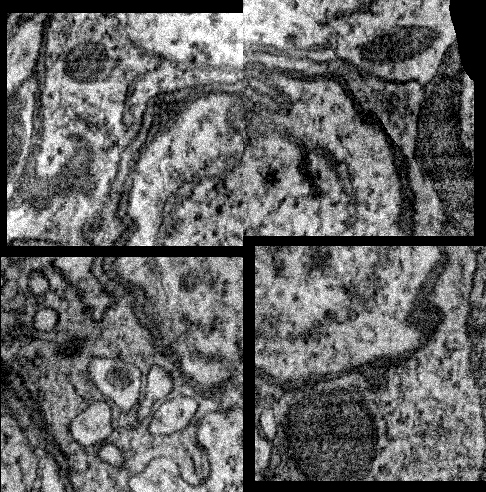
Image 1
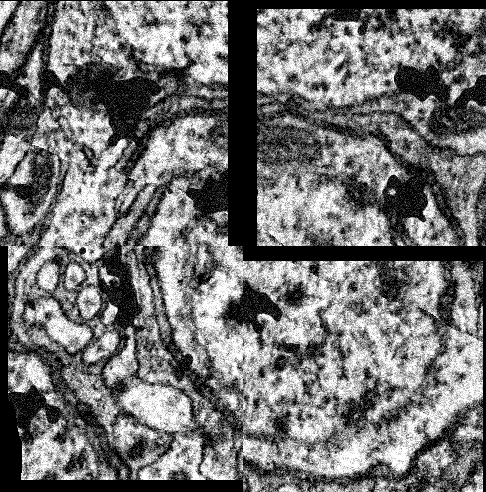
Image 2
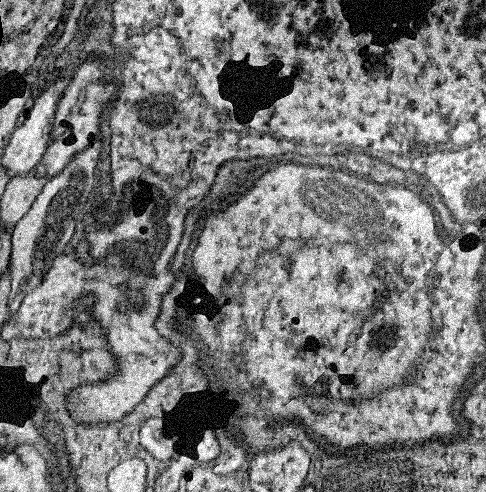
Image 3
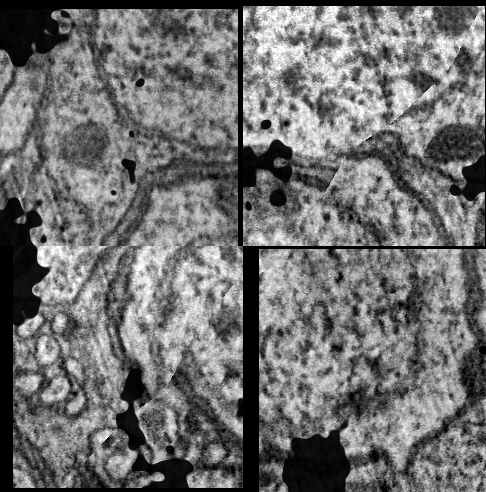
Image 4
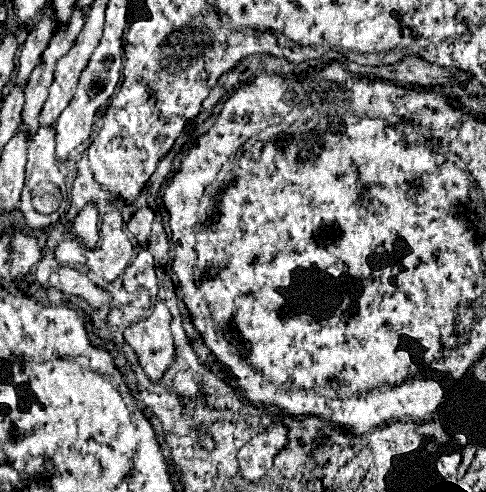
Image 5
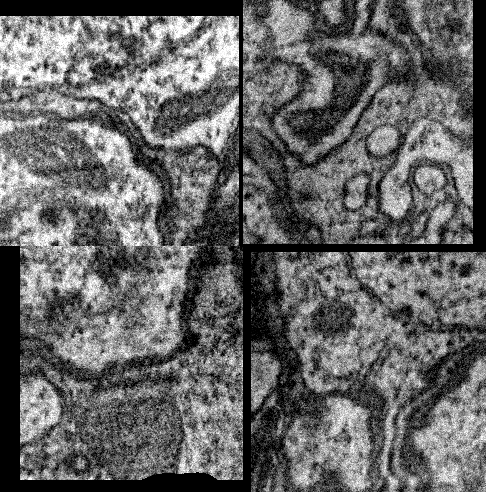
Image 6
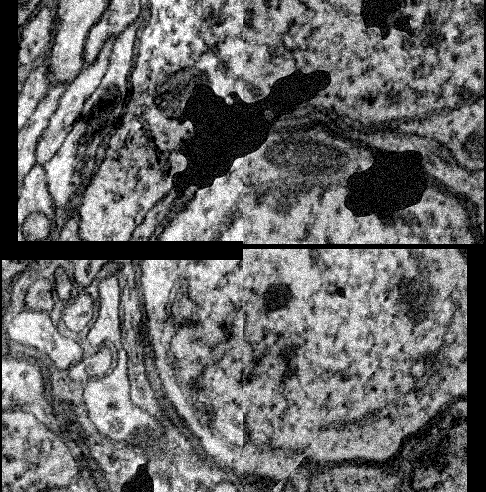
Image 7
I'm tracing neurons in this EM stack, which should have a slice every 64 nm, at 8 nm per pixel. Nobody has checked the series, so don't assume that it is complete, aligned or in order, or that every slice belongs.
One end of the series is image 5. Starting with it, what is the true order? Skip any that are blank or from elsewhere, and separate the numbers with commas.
5, 7, 2, 4, 1, 3, 6

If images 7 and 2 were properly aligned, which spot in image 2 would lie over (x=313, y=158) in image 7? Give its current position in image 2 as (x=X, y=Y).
(x=282, y=141)

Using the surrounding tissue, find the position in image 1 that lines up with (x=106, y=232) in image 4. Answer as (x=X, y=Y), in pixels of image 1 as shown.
(x=115, y=149)

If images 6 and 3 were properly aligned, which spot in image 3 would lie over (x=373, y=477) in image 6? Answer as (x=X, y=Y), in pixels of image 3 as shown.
(x=160, y=269)

